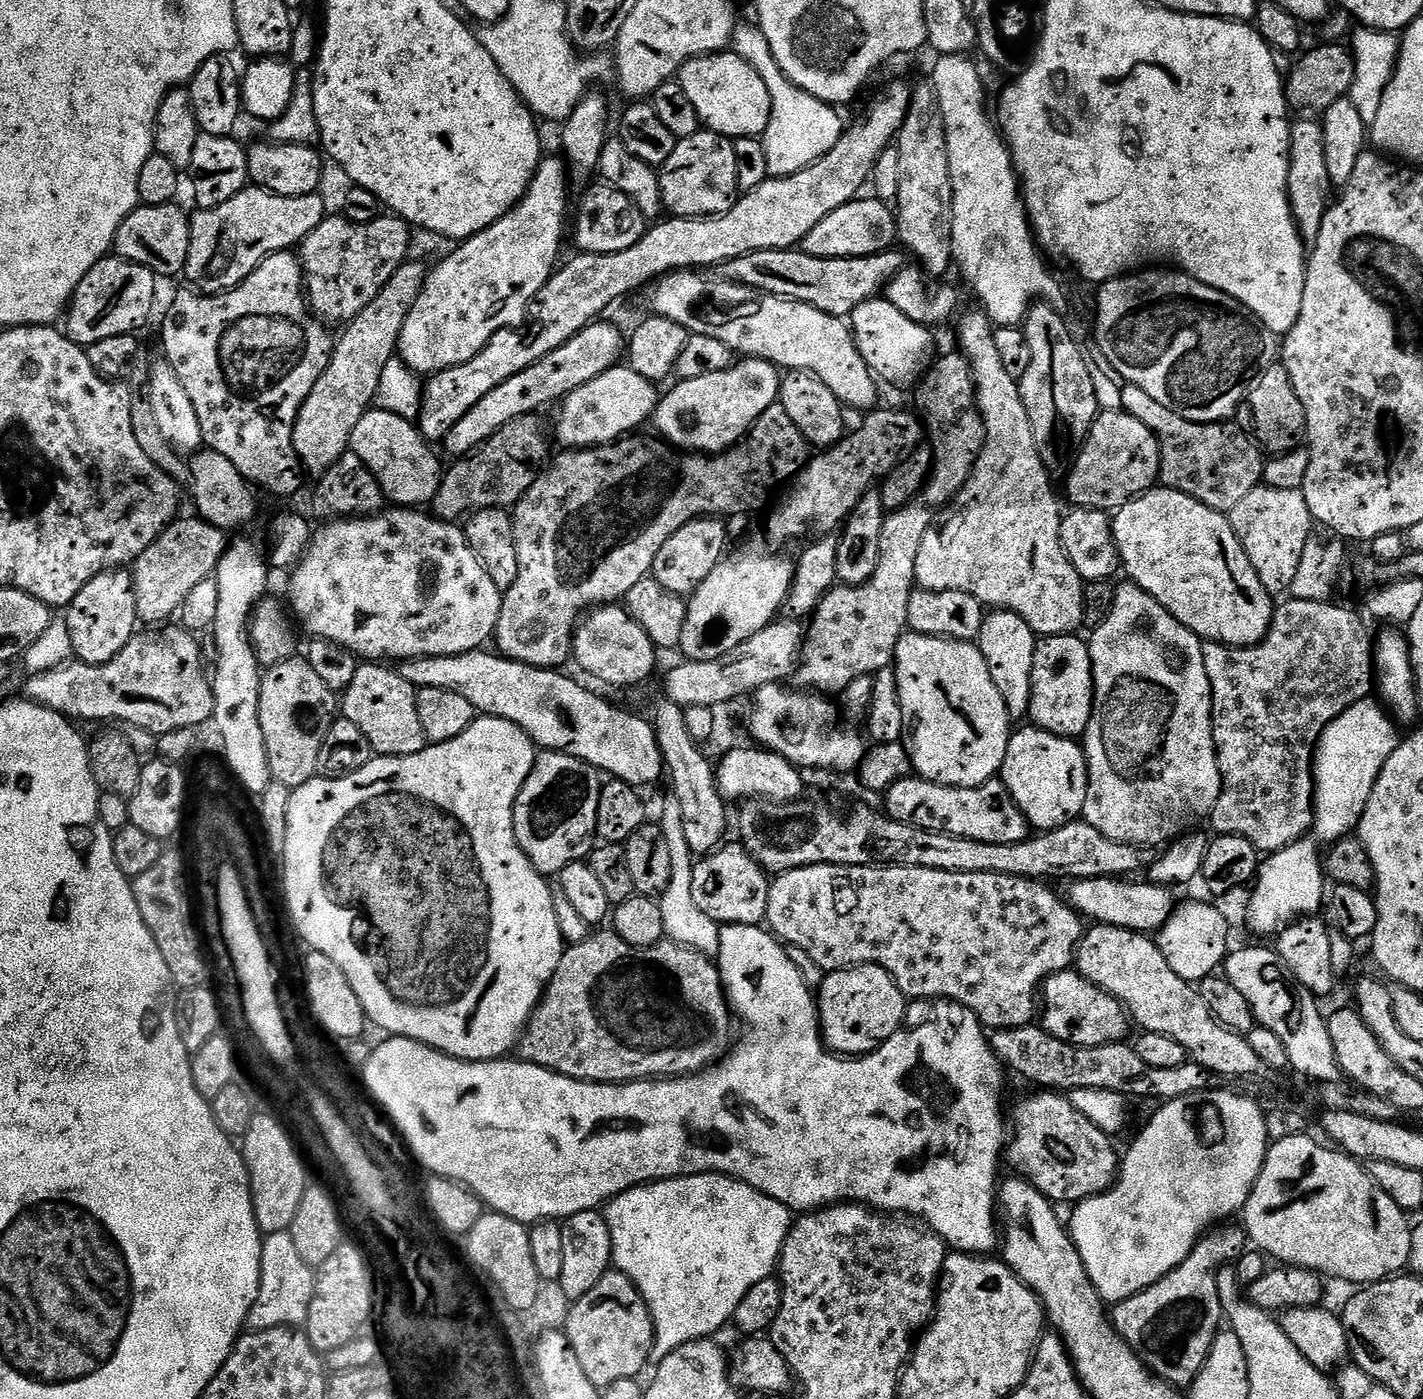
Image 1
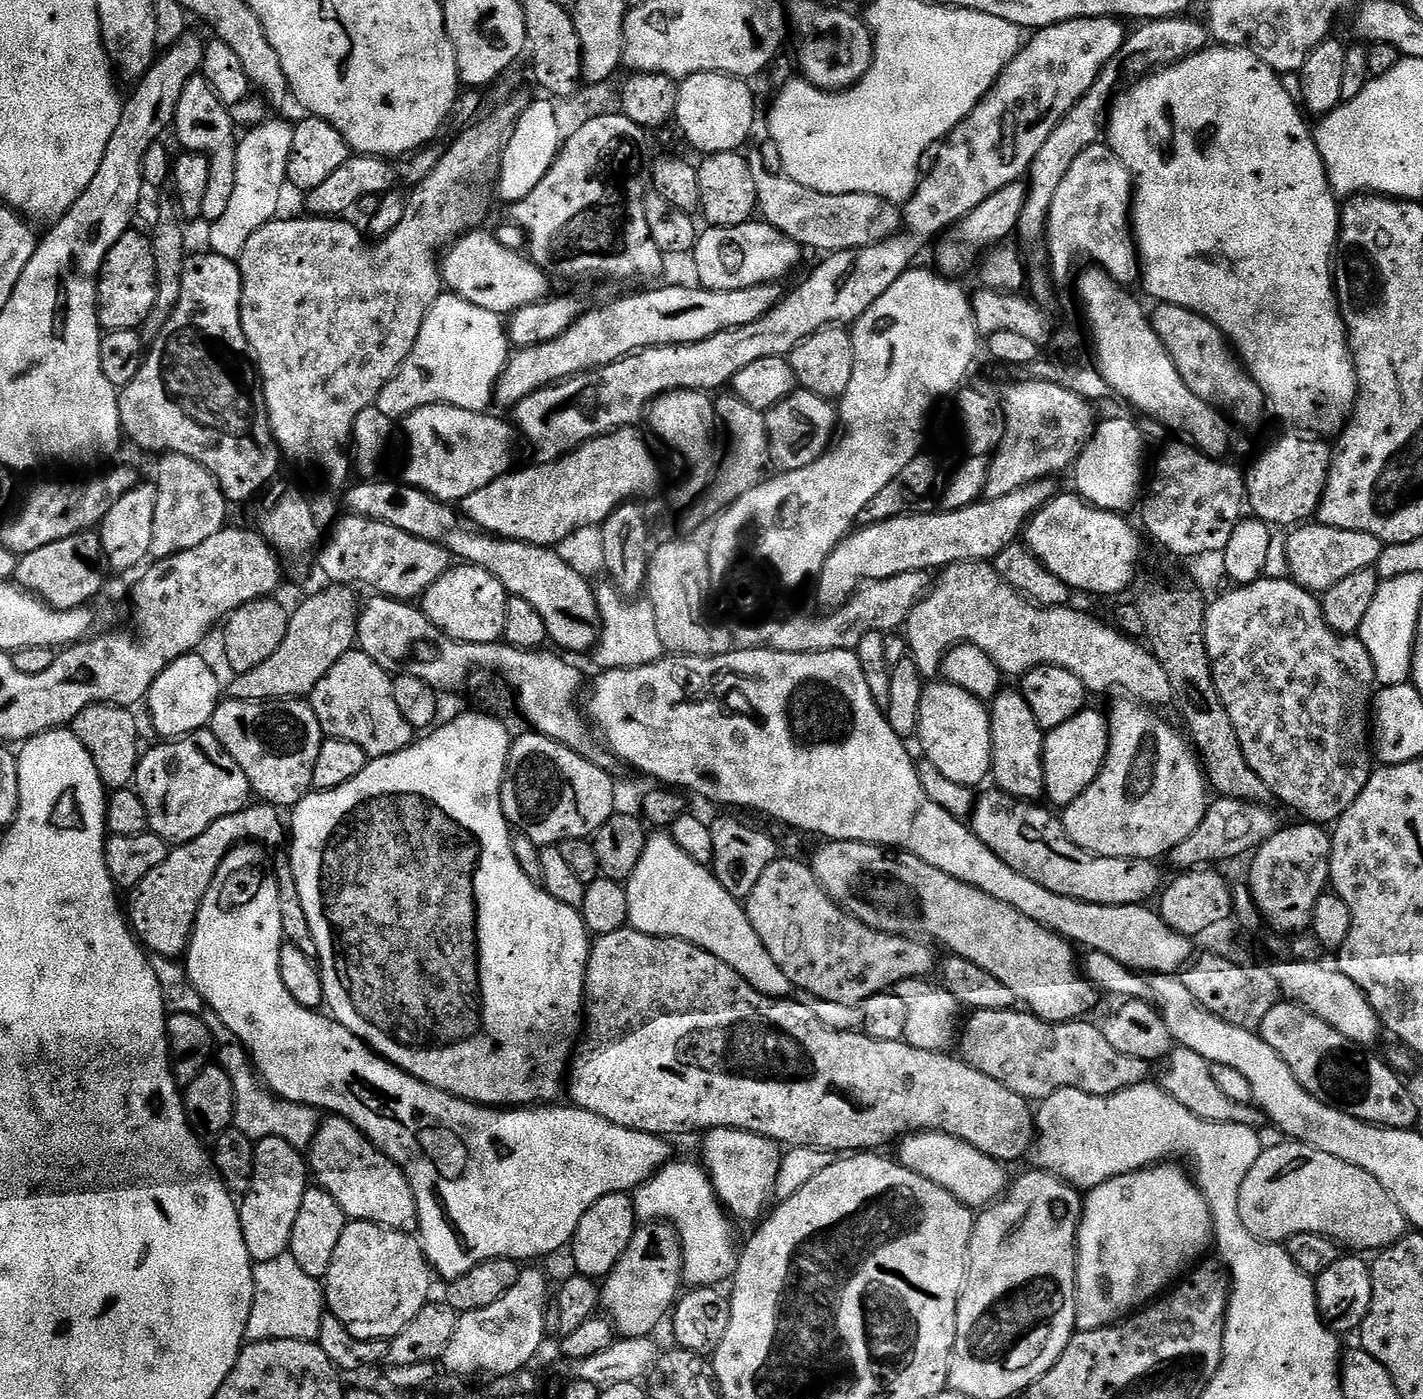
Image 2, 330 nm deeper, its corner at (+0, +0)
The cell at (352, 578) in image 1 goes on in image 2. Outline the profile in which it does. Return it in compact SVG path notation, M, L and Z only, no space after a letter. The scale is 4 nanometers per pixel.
M461 563L449 567L434 586L424 591L422 611L451 640L461 640L464 644L495 644L504 635L508 597L502 582L498 582L494 574L473 564Z

